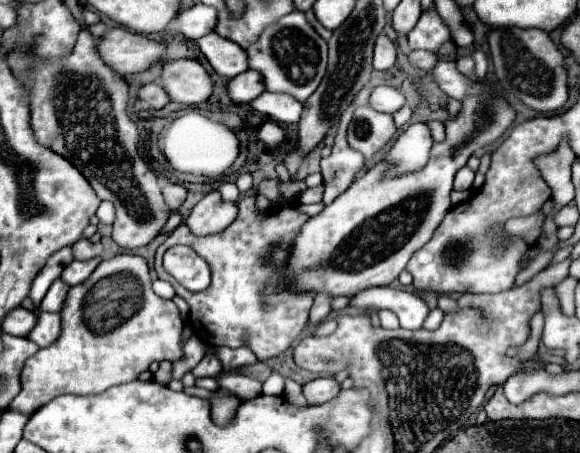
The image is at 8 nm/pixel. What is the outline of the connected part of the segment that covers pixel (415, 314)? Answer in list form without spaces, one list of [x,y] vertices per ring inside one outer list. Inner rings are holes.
[[[372,286],[350,298],[352,308],[360,310],[382,310],[388,308],[400,318],[400,326],[406,330],[420,330],[426,316],[428,306],[418,294],[410,294],[406,290],[396,290],[392,286]]]

